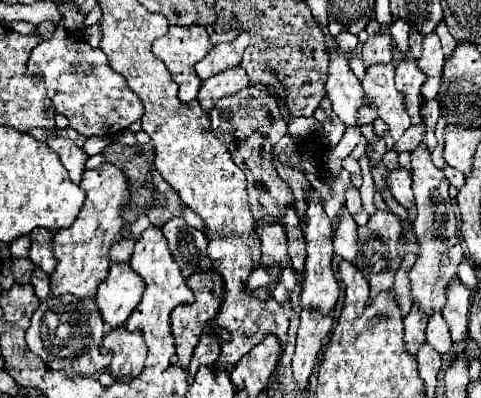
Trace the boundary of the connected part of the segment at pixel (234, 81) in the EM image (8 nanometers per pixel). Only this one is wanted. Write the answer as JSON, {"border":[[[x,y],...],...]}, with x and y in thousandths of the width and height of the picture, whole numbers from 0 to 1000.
{"border":[[[503,166],[470,171],[470,176],[437,191],[428,206],[420,206],[420,221],[412,231],[412,256],[420,261],[420,271],[428,281],[437,281],[453,246],[478,241],[478,236],[511,221],[516,211],[520,206],[516,206],[516,191]]]}

